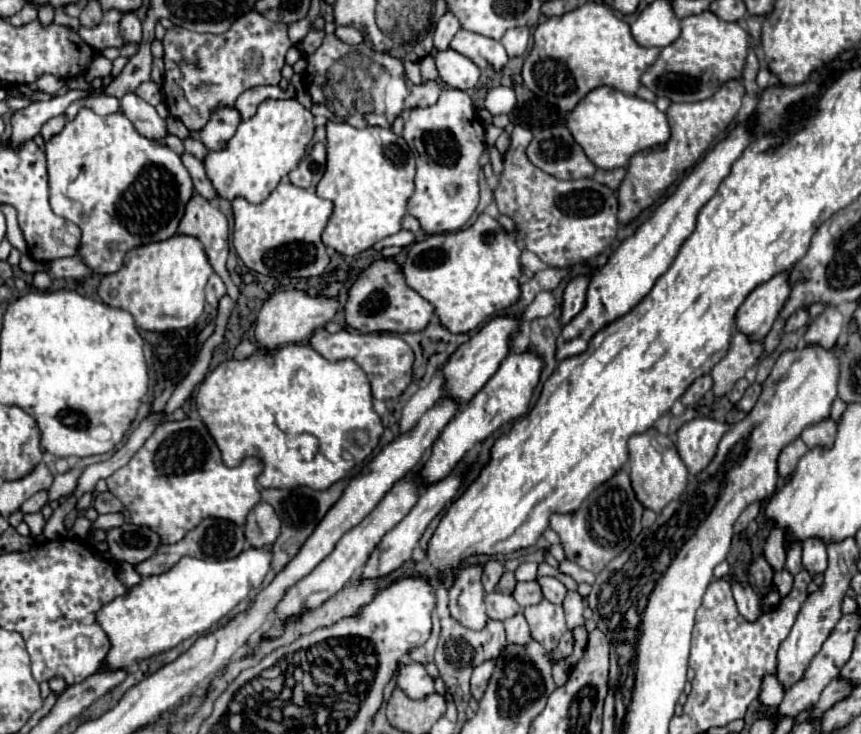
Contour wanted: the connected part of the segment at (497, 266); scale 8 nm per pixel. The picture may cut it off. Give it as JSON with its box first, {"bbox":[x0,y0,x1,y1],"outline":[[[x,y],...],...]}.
{"bbox":[403,213,521,333],"outline":[[[483,213],[463,231],[431,235],[415,243],[403,263],[403,275],[405,283],[435,307],[435,315],[445,329],[451,333],[469,333],[483,319],[497,313],[495,305],[501,311],[517,301],[517,277],[521,275],[519,255],[517,241],[495,219]]]}

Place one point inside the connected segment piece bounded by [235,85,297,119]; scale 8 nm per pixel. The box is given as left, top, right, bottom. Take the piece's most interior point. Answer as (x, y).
(248, 102)

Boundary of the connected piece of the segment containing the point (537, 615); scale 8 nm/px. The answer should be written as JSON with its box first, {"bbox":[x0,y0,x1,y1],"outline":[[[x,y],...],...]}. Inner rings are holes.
{"bbox":[523,599,567,651],"outline":[[[541,599],[537,605],[525,607],[523,615],[531,627],[531,637],[547,651],[553,651],[559,645],[561,635],[567,631],[563,607]]]}

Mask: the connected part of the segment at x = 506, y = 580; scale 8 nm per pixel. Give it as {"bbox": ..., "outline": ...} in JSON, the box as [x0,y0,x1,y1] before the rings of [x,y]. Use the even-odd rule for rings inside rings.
{"bbox":[499,571,517,595],"outline":[[[505,571],[503,577],[501,577],[501,581],[499,581],[499,591],[505,593],[505,595],[511,595],[513,589],[515,589],[515,583],[517,583],[515,575],[511,571]]]}

